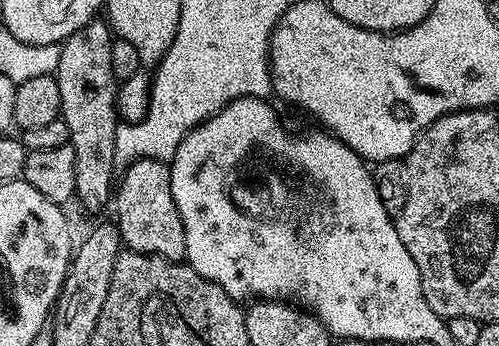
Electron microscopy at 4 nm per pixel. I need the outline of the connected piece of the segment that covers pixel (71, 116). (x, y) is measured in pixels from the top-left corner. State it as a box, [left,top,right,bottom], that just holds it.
[56,20,120,214]

